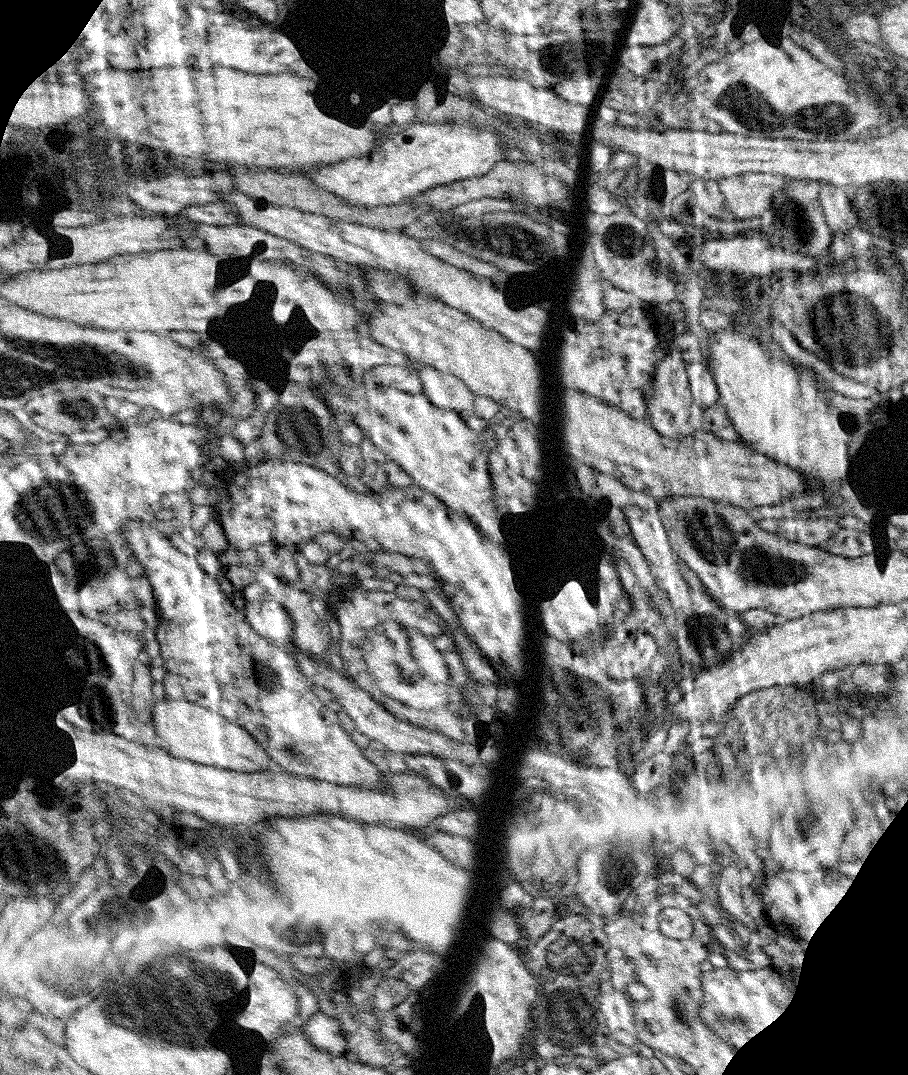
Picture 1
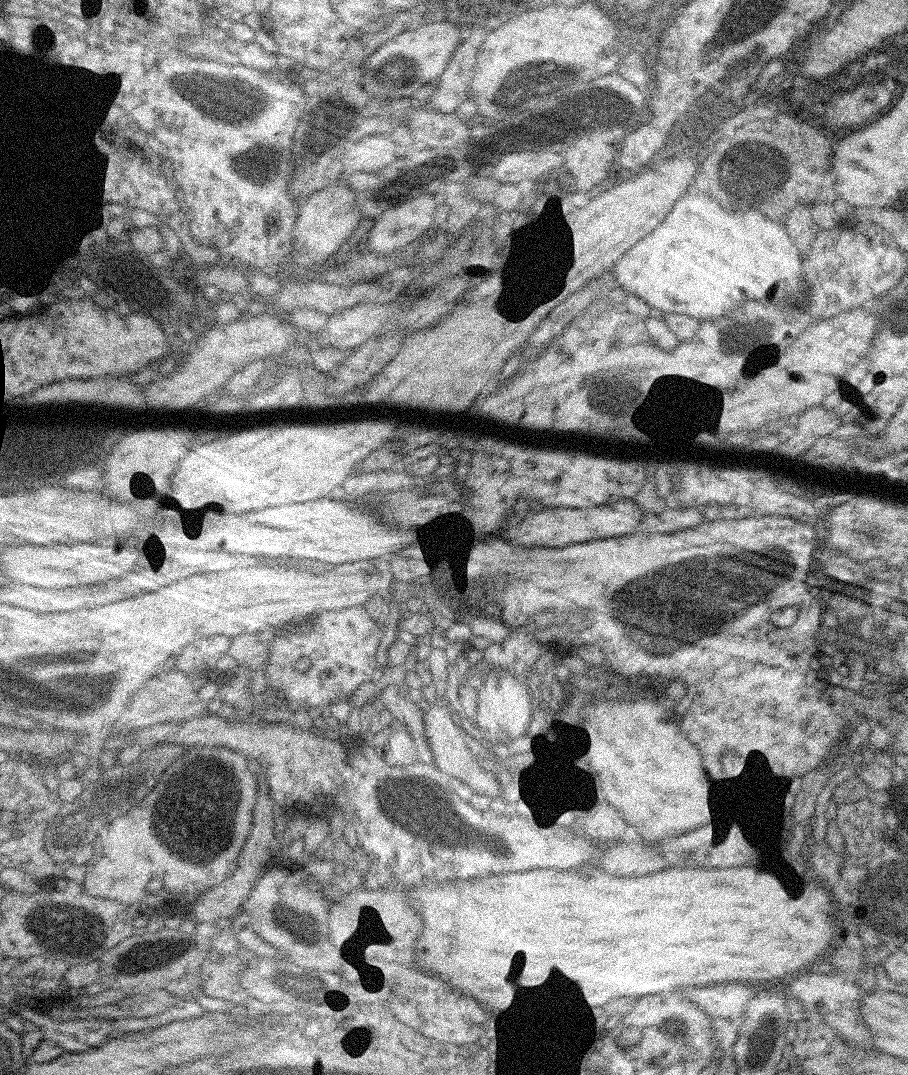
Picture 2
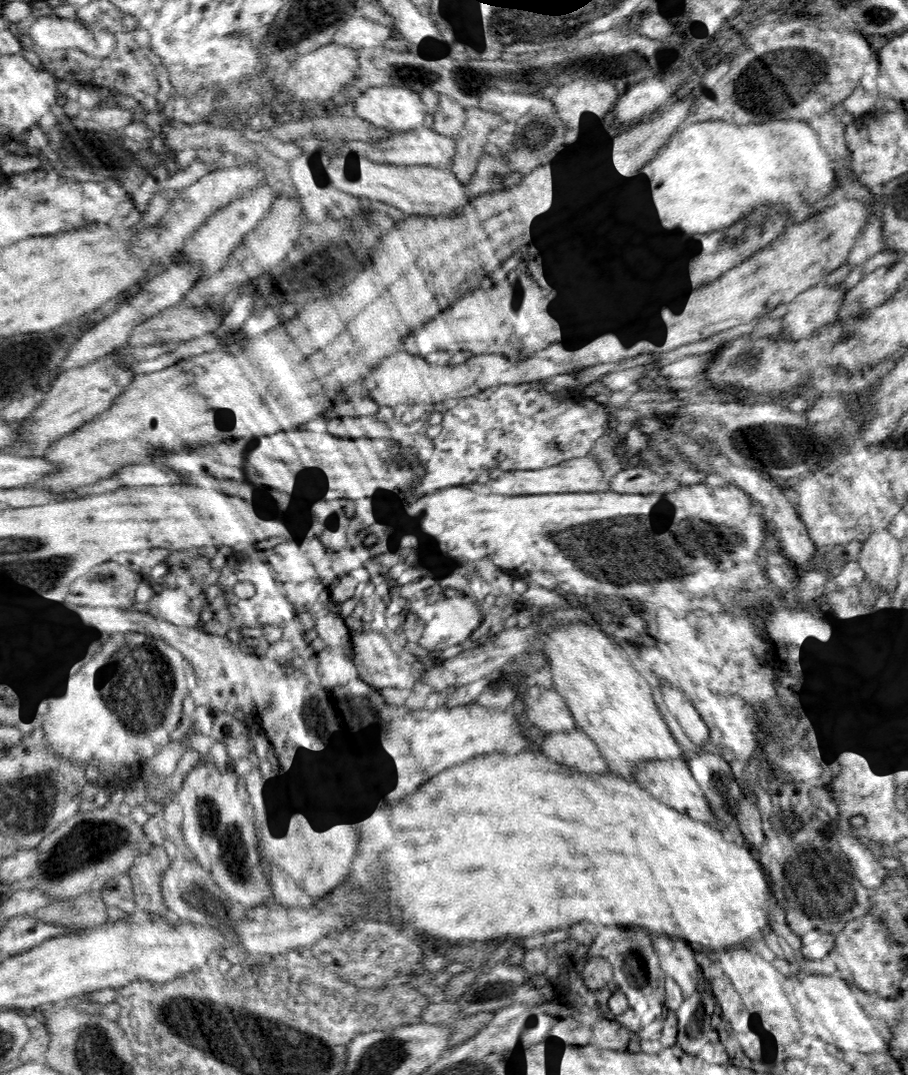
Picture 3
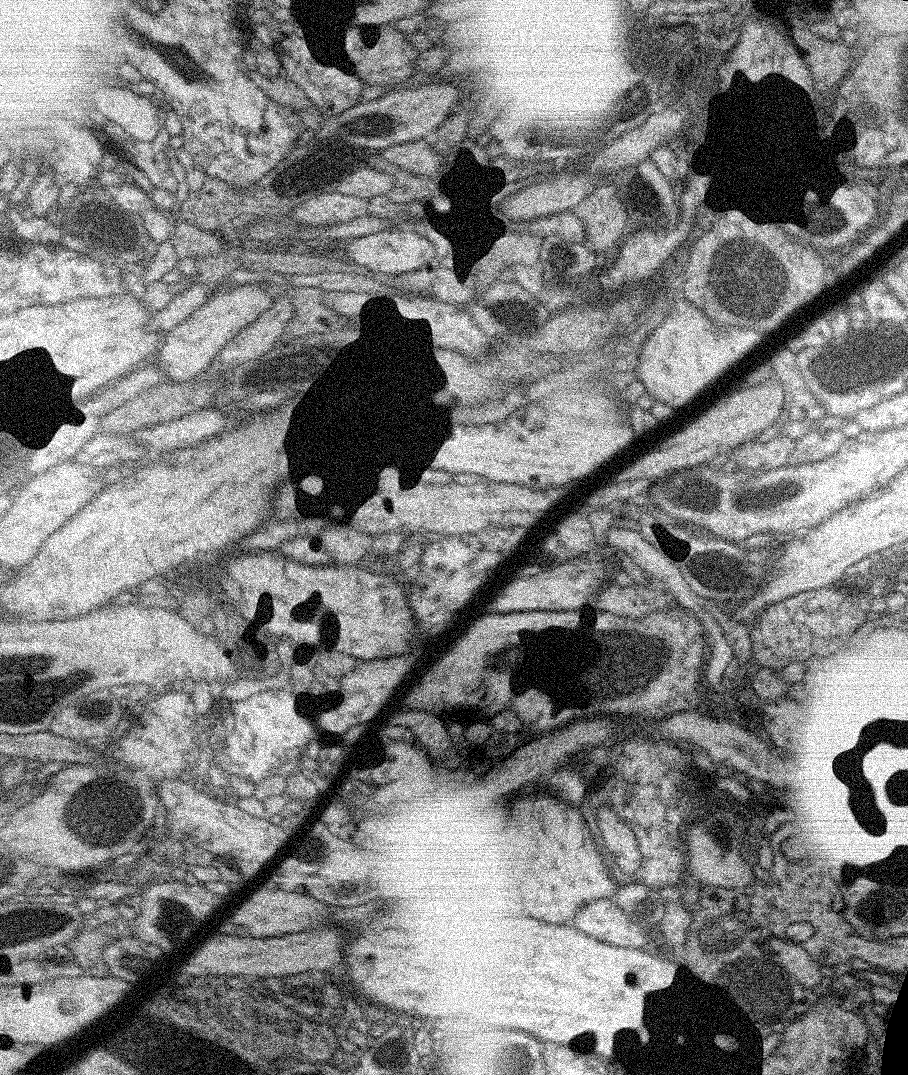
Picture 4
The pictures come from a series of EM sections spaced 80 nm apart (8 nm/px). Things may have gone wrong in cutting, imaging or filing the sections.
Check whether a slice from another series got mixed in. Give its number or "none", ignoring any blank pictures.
none

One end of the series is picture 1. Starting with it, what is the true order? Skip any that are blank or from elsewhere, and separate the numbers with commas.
1, 4, 3, 2

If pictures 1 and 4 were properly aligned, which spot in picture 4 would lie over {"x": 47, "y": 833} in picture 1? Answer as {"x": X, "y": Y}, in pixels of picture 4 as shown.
{"x": 191, "y": 1037}

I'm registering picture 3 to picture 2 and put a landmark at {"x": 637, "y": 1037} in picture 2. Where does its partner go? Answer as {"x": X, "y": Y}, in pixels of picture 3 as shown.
{"x": 606, "y": 973}

